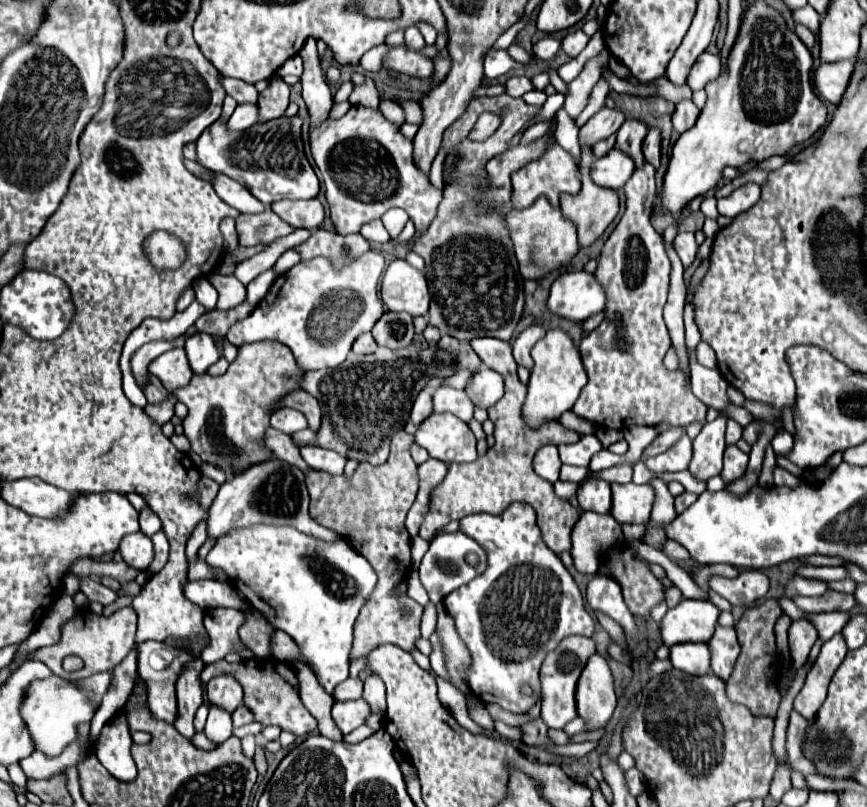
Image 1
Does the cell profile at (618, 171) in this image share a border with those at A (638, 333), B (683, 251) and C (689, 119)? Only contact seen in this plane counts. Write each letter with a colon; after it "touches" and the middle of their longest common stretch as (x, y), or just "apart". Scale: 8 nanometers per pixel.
A: touches (628, 178)
B: apart
C: apart

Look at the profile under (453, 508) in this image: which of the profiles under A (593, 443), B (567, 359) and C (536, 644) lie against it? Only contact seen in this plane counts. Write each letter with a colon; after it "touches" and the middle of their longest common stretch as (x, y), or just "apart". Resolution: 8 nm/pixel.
A: touches (570, 443)
B: touches (524, 417)
C: touches (535, 521)

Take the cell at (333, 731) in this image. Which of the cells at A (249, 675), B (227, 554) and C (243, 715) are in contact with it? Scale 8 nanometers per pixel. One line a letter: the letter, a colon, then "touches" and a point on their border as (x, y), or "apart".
A: touches (301, 698)
B: touches (317, 679)
C: apart

